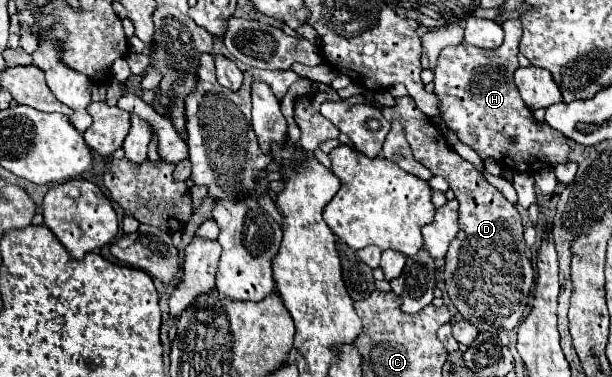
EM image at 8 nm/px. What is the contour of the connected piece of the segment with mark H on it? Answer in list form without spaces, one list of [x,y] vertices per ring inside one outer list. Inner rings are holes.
[[[520,20],[502,24],[504,42],[494,50],[476,46],[448,46],[438,56],[434,68],[434,94],[440,100],[440,116],[446,126],[456,132],[458,140],[470,146],[482,160],[492,158],[516,172],[536,174],[568,160],[568,138],[552,132],[548,126],[538,126],[532,112],[524,106],[518,88],[512,80],[518,64],[518,42],[522,36]]]

